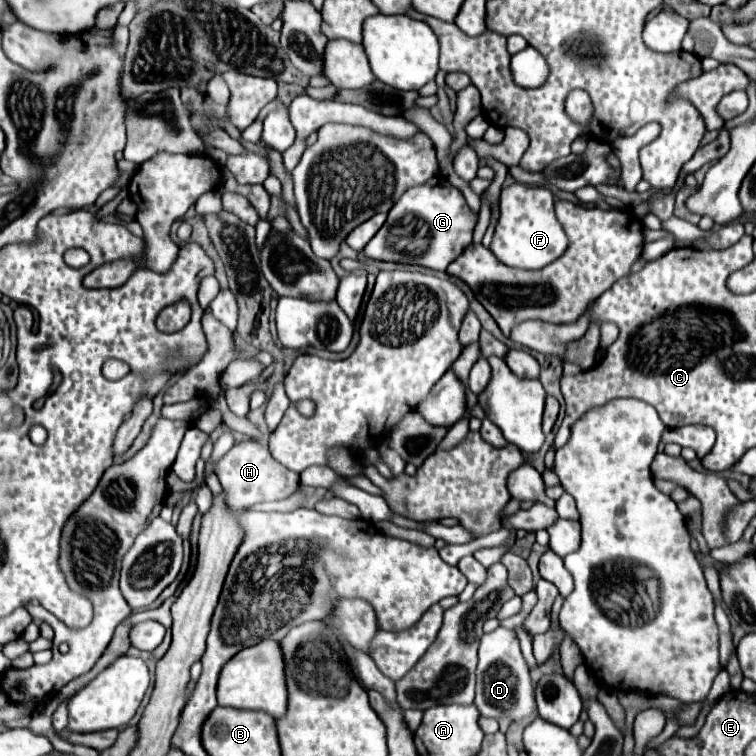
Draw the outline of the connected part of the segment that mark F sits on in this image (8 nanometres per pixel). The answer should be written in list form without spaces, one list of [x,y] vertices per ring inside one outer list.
[[[511,184],[501,190],[499,220],[495,226],[495,236],[491,242],[491,252],[507,266],[523,270],[539,270],[549,262],[557,260],[567,250],[567,236],[555,218],[553,194],[543,186]]]

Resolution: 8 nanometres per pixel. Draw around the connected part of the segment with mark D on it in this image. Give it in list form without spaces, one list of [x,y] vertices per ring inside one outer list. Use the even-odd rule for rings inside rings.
[[[499,626],[497,630],[481,638],[479,666],[477,666],[477,696],[473,704],[477,706],[477,710],[481,710],[481,716],[485,718],[499,720],[505,716],[511,722],[523,720],[537,710],[529,668],[525,666],[525,658],[521,654],[521,648],[513,630]]]

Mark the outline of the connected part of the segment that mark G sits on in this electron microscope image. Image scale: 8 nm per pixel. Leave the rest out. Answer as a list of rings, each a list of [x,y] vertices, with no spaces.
[[[435,176],[429,180],[429,184],[409,188],[401,196],[401,200],[391,208],[387,222],[365,246],[363,254],[371,260],[447,270],[447,266],[471,244],[475,224],[477,214],[471,212],[463,194],[451,186],[445,176]]]

